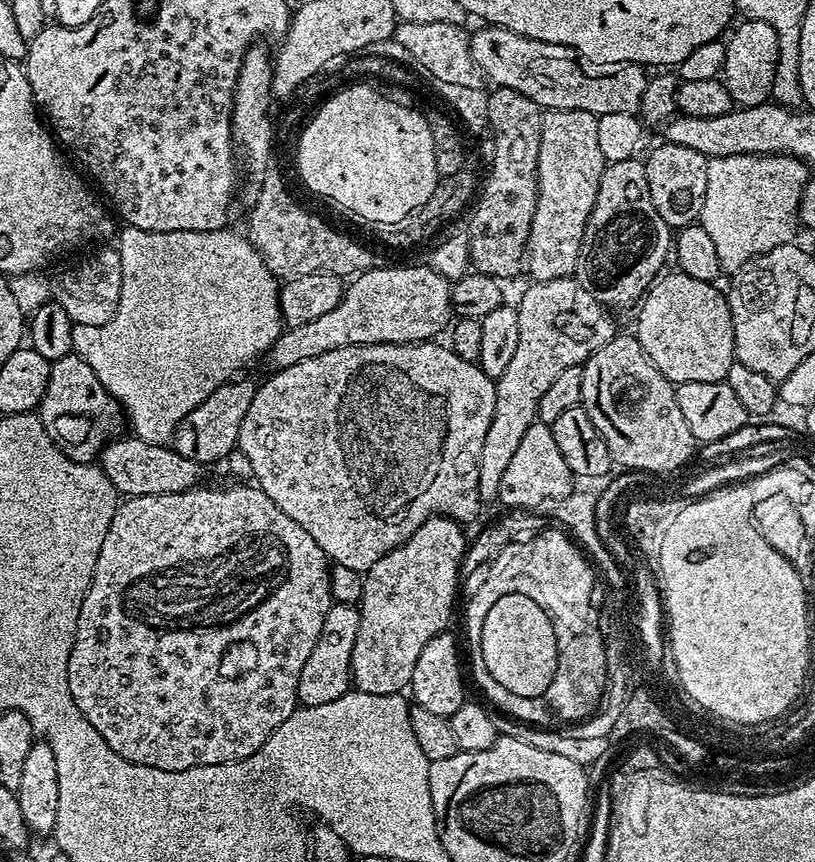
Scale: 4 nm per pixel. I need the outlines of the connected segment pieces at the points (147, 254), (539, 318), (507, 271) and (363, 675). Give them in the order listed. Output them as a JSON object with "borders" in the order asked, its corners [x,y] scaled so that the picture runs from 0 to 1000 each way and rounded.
{"borders":[[[[156,262],[148,263],[147,283],[145,291],[150,299],[150,341],[147,342],[147,354],[135,369],[125,378],[101,378],[92,377],[88,382],[88,407],[93,411],[106,411],[108,423],[120,434],[120,443],[130,448],[130,452],[142,462],[150,470],[156,491],[162,492],[161,500],[171,506],[173,510],[185,515],[205,516],[215,507],[216,495],[267,448],[279,445],[281,441],[291,435],[290,432],[298,422],[308,420],[313,413],[319,413],[330,407],[331,401],[344,391],[346,384],[346,372],[344,369],[344,335],[345,331],[335,320],[334,316],[321,304],[319,294],[313,284],[298,273],[288,274],[285,267],[274,269],[185,269],[184,267],[169,267]]],[[[693,323],[691,325],[664,325],[661,327],[649,328],[649,334],[644,336],[636,349],[636,403],[631,405],[631,415],[622,422],[621,429],[609,441],[609,461],[606,462],[606,485],[601,490],[601,499],[596,499],[596,513],[591,513],[591,531],[589,532],[589,544],[587,545],[587,555],[589,556],[589,573],[595,581],[607,581],[613,573],[613,560],[616,559],[616,550],[621,550],[621,541],[626,537],[636,522],[636,516],[640,514],[640,507],[645,505],[645,499],[650,499],[650,494],[659,491],[660,487],[660,466],[665,466],[665,457],[670,457],[670,452],[693,429],[699,429],[699,425],[713,425],[717,419],[723,418],[730,408],[737,404],[744,397],[748,397],[758,389],[758,381],[751,371],[746,371],[747,363],[740,353],[734,352],[720,336],[712,331],[710,325],[706,323]]],[[[609,100],[599,107],[599,114],[604,191],[583,229],[578,242],[579,256],[574,260],[572,273],[579,296],[579,311],[599,320],[620,323],[636,319],[645,306],[650,258],[660,234],[658,197],[667,137],[665,126],[650,118],[645,109],[636,109],[636,104]]],[[[530,599],[493,633],[485,636],[445,669],[447,689],[439,697],[442,725],[432,760],[432,791],[438,803],[449,805],[491,805],[506,792],[508,768],[523,754],[523,745],[551,727],[555,700],[562,696],[562,674],[567,668],[566,650],[572,639],[571,614],[563,603],[550,599]]]]}

